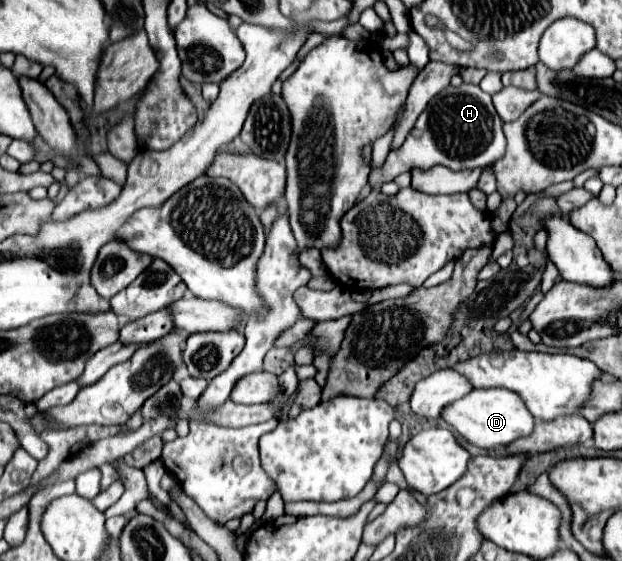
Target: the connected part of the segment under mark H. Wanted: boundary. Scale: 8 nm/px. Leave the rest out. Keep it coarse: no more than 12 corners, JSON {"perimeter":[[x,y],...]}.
{"perimeter":[[449,85],[368,184],[413,167],[487,167],[505,155],[491,95]]}

